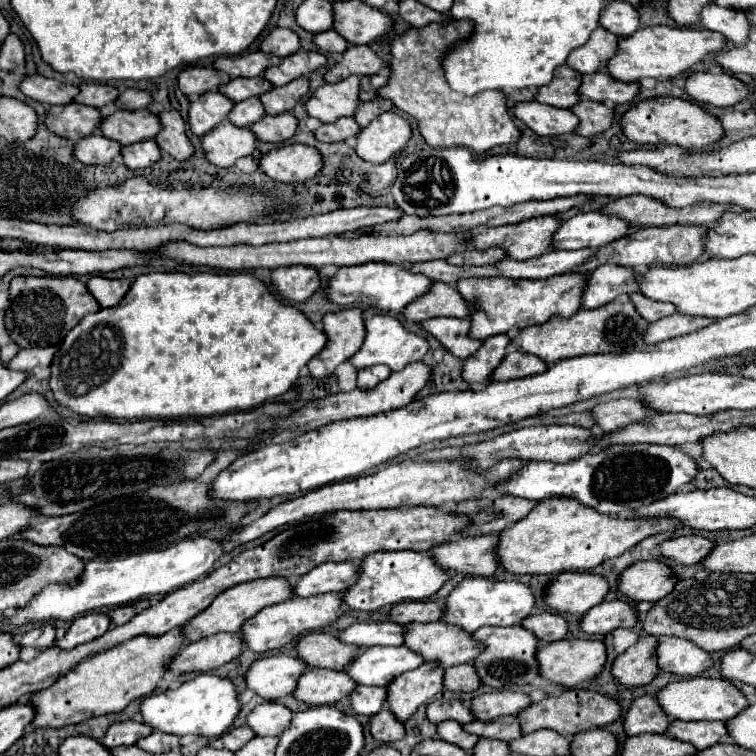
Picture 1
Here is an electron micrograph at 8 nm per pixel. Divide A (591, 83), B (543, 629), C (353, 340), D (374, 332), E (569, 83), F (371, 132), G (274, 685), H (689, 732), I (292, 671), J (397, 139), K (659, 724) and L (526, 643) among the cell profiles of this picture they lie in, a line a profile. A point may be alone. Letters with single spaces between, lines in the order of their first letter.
A
B
C
D
E
F J
G I
H
K
L

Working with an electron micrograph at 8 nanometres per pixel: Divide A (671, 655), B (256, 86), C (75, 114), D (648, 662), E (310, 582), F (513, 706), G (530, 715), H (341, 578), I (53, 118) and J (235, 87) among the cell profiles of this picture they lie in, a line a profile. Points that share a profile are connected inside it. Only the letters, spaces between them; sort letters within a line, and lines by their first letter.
A
B J
C I
D
E H
F
G

